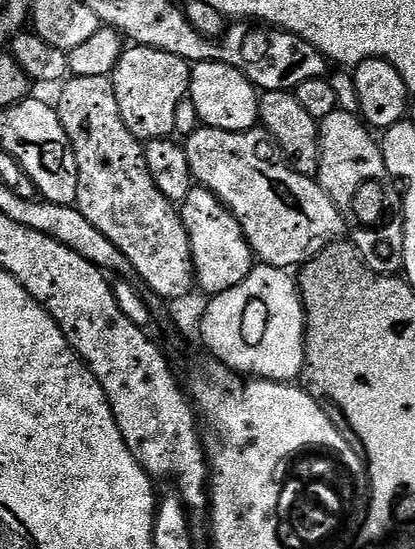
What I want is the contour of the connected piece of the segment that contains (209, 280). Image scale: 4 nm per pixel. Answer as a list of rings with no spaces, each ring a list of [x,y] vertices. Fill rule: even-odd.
[[[194,186],[187,198],[180,201],[179,211],[189,235],[196,287],[212,298],[239,286],[255,267],[255,257],[239,222],[229,213],[229,207],[206,188]]]

